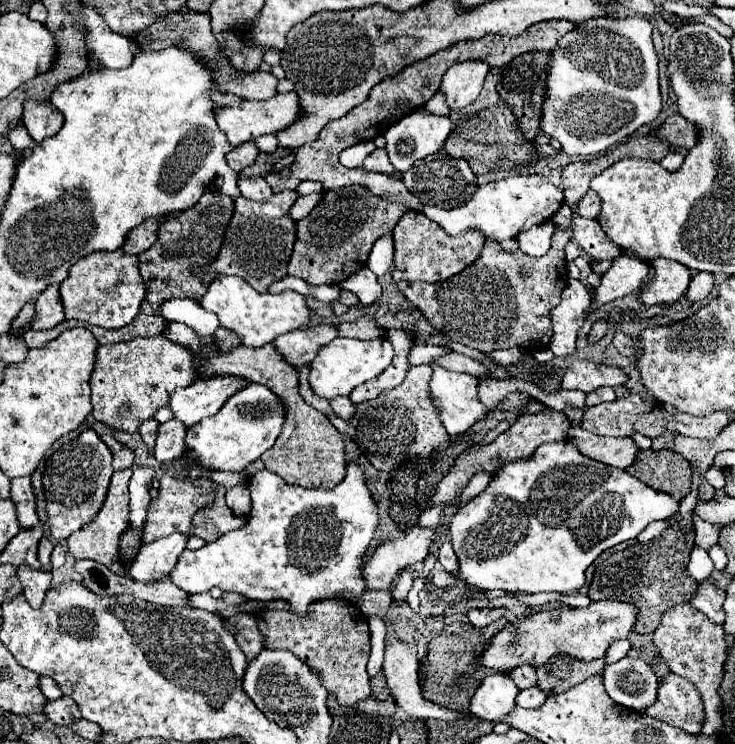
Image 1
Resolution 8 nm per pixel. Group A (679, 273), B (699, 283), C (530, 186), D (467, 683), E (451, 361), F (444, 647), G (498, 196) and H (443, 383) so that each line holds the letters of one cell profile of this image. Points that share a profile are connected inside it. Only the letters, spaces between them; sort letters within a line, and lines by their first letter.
A
B
C G
D F
E
H

